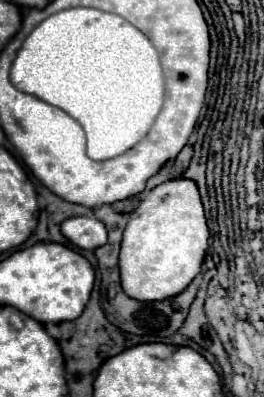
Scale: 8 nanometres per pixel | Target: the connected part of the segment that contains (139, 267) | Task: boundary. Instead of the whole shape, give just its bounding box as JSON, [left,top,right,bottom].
[118,178,209,302]

